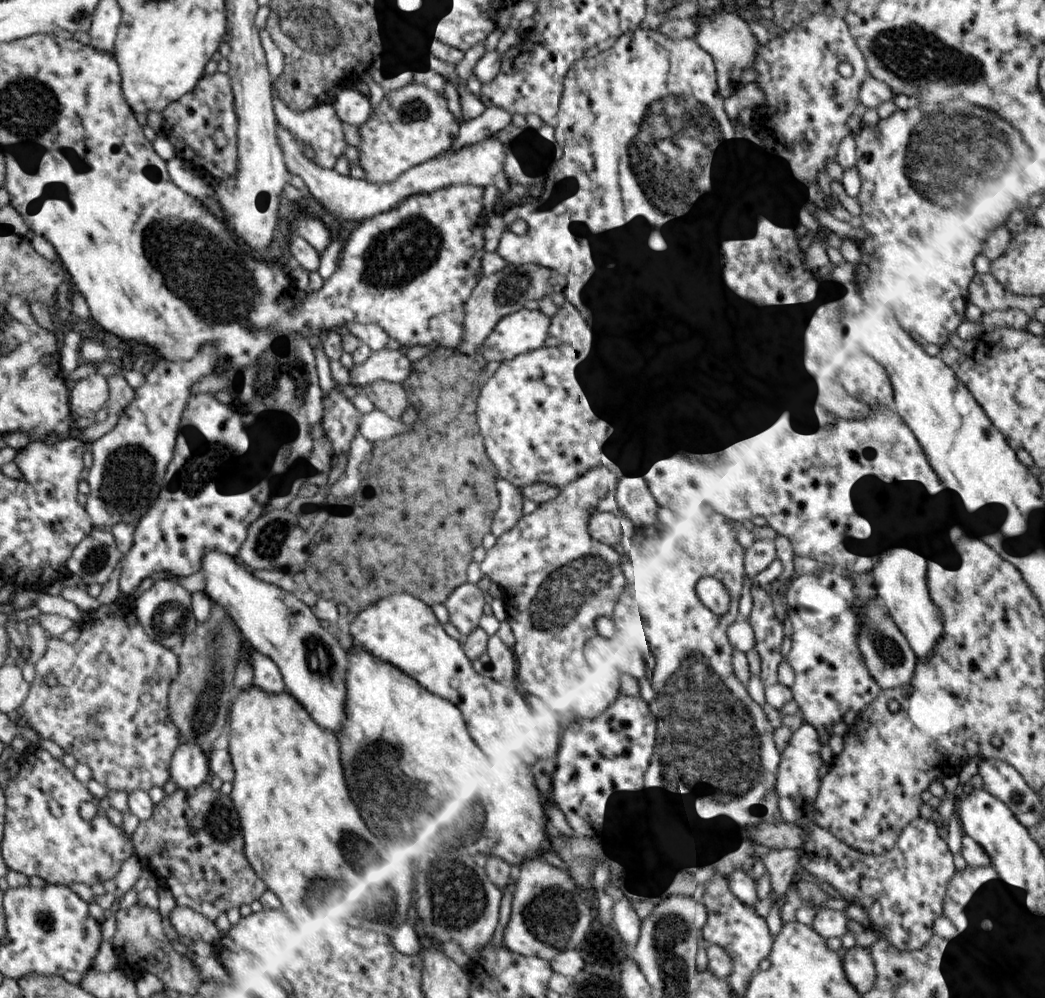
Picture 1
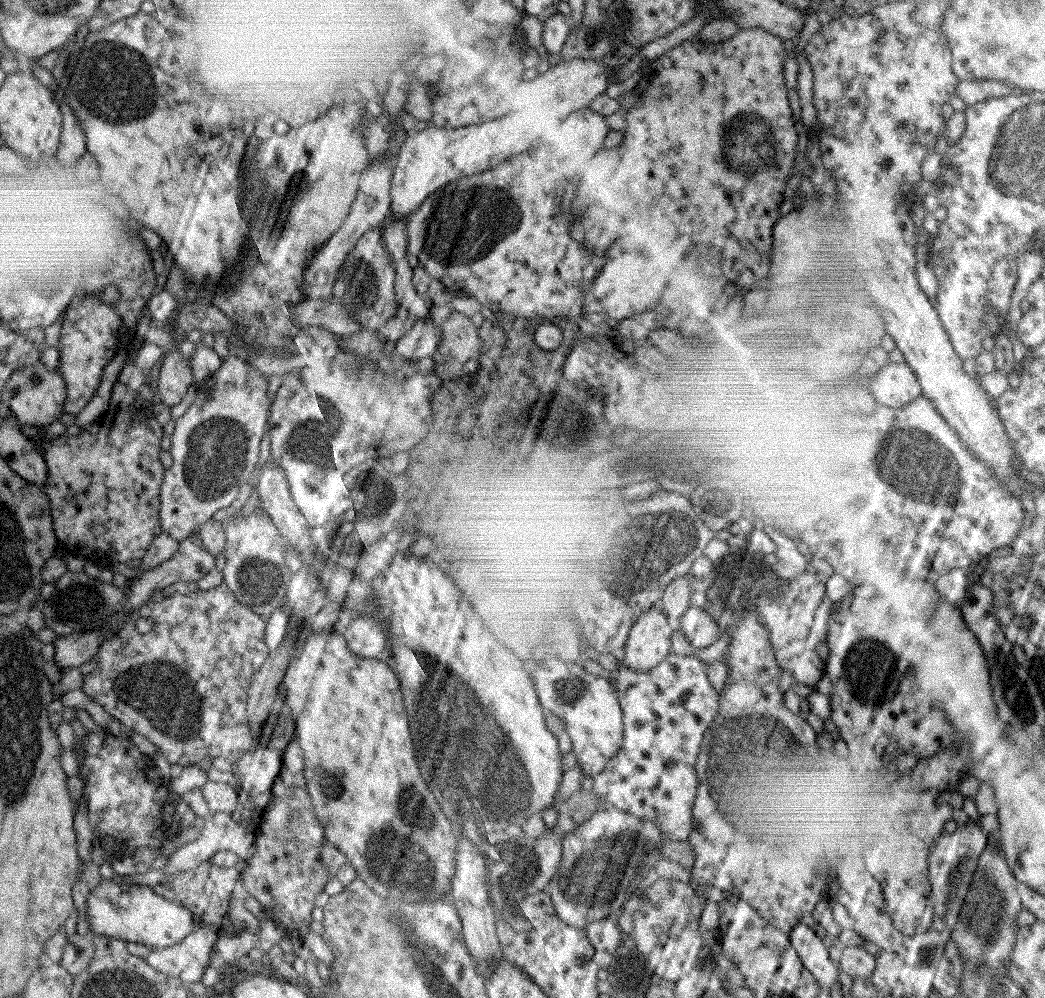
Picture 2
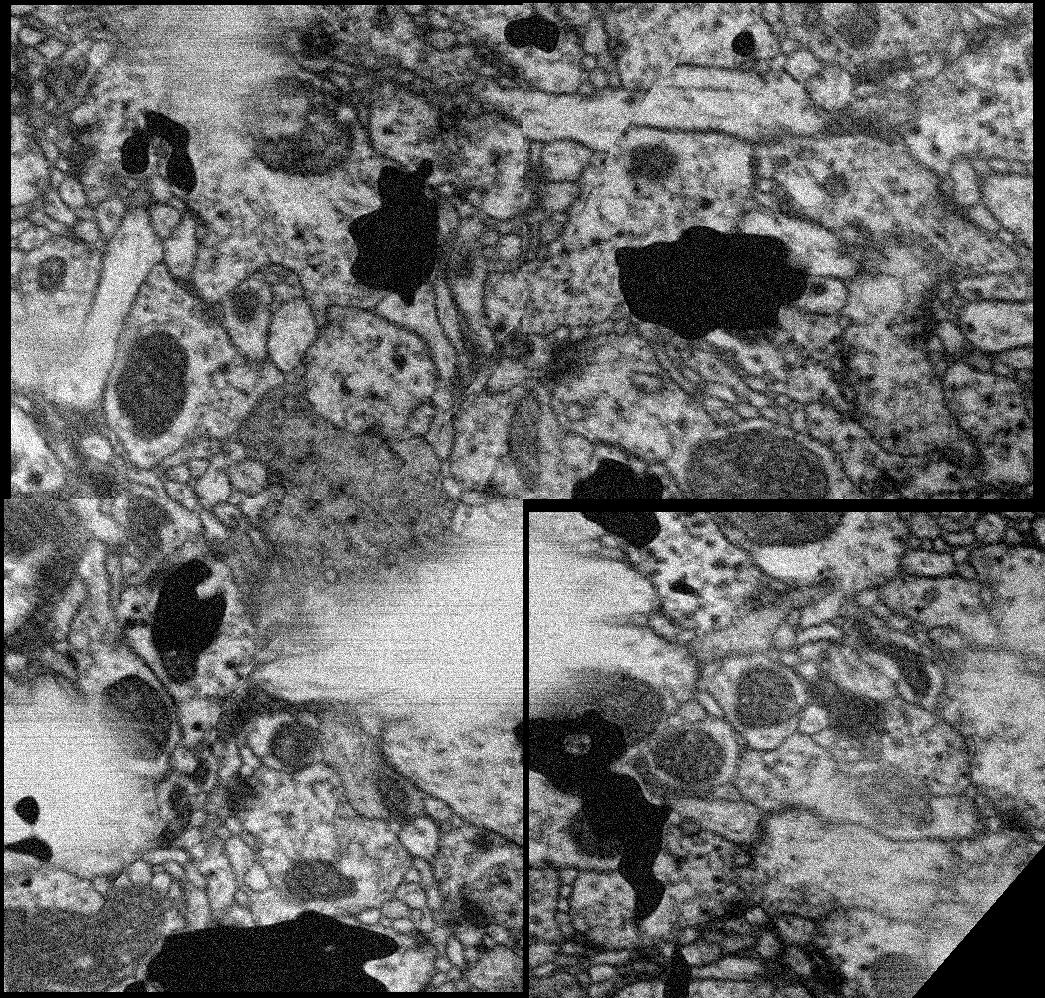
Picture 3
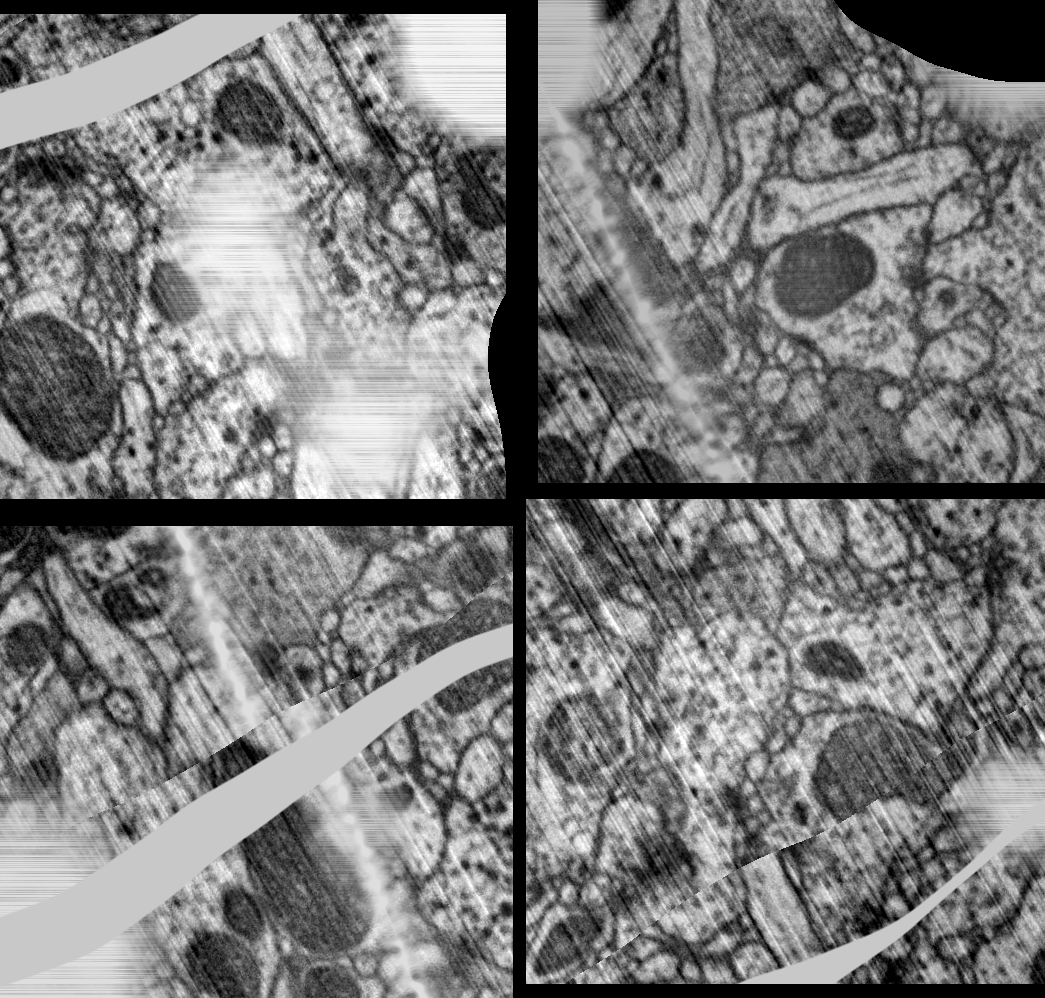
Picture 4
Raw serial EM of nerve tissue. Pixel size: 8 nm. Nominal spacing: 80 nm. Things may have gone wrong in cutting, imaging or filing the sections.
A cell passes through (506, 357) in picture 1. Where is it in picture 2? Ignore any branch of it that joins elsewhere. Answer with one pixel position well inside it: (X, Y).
(627, 286)

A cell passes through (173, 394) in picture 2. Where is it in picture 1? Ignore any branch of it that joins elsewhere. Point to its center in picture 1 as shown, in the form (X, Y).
(92, 393)

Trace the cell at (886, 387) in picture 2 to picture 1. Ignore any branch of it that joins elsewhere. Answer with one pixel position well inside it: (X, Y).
(863, 380)

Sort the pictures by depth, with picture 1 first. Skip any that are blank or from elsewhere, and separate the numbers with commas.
1, 3, 4, 2

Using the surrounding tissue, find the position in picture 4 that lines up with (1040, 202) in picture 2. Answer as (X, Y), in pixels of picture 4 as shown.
(911, 799)

